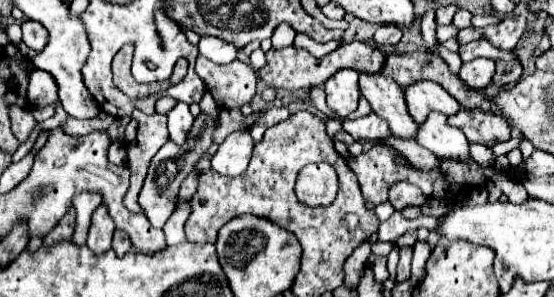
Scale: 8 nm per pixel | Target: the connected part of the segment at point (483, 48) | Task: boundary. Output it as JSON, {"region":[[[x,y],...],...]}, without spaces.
{"region":[[[479,39],[459,47],[458,53],[462,62],[469,62],[478,57],[501,59],[505,61],[515,61],[520,63],[520,59],[514,51],[504,51],[494,47],[488,40]]]}

